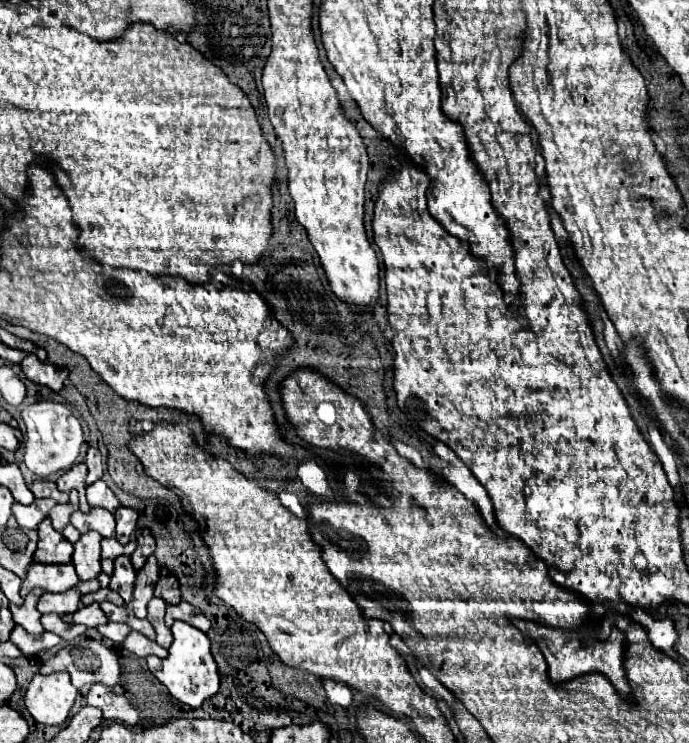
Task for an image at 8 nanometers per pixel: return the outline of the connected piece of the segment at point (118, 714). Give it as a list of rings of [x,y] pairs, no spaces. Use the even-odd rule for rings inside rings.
[[[92,685],[92,689],[86,695],[86,703],[90,707],[98,707],[104,715],[104,719],[118,721],[124,725],[136,725],[140,721],[138,711],[130,705],[130,701],[124,695],[114,693],[106,685]]]

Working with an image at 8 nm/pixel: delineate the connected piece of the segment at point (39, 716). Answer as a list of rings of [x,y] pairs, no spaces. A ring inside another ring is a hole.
[[[50,673],[34,675],[32,683],[26,689],[24,703],[30,715],[42,725],[60,725],[70,713],[70,707],[76,699],[76,687],[70,683],[70,675]]]

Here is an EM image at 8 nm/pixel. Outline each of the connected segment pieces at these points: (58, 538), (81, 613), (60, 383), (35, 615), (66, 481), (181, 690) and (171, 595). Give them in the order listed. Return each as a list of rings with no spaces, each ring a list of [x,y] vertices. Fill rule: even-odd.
[[[44,519],[38,525],[38,535],[40,541],[34,553],[36,563],[70,563],[72,543],[52,527],[50,519]]]
[[[88,605],[88,607],[80,607],[74,613],[74,623],[82,623],[86,627],[98,627],[102,623],[106,623],[108,617],[102,613],[100,605]]]
[[[28,355],[22,363],[20,363],[24,375],[40,385],[50,387],[52,391],[60,391],[64,387],[64,381],[68,379],[70,371],[66,367],[56,367],[52,363],[44,363],[40,361],[36,355]]]
[[[32,589],[26,597],[24,597],[24,605],[10,605],[10,611],[14,615],[14,621],[24,627],[28,633],[32,635],[40,635],[44,629],[40,625],[40,613],[36,609],[36,603],[42,595],[42,589]]]
[[[78,463],[78,465],[74,465],[72,469],[68,469],[68,471],[56,481],[56,485],[58,485],[60,491],[72,491],[72,489],[76,489],[76,491],[80,493],[80,511],[84,511],[84,513],[90,511],[90,505],[86,503],[86,495],[84,495],[84,489],[86,489],[86,483],[84,483],[86,473],[88,473],[86,463]]]
[[[174,621],[172,633],[174,633],[174,643],[168,649],[170,655],[166,659],[158,659],[154,655],[146,657],[148,669],[154,673],[154,677],[162,685],[166,685],[166,689],[170,691],[172,697],[176,697],[178,701],[196,709],[208,697],[216,695],[220,689],[220,673],[218,673],[218,665],[210,653],[210,639],[200,629],[186,625],[182,621]]]
[[[166,567],[160,569],[160,579],[156,583],[154,595],[166,599],[170,605],[178,605],[178,601],[182,601],[178,579],[174,577],[174,573],[170,573],[170,569],[166,569]]]

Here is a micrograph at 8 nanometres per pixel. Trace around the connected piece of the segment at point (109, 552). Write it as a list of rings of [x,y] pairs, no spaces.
[[[102,539],[102,571],[112,575],[112,563],[118,555],[128,555],[130,549],[120,545],[116,539]]]

